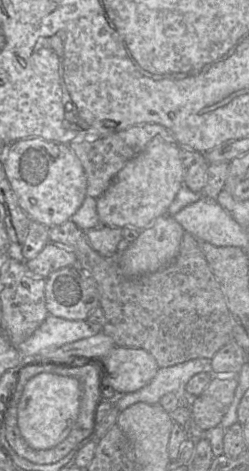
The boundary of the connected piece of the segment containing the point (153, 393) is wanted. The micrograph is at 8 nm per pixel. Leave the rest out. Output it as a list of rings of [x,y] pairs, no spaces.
[[[195,358],[174,366],[159,368],[155,377],[136,392],[122,395],[117,401],[122,411],[136,403],[158,404],[168,393],[184,392],[187,382],[196,374],[211,372],[211,359]]]

